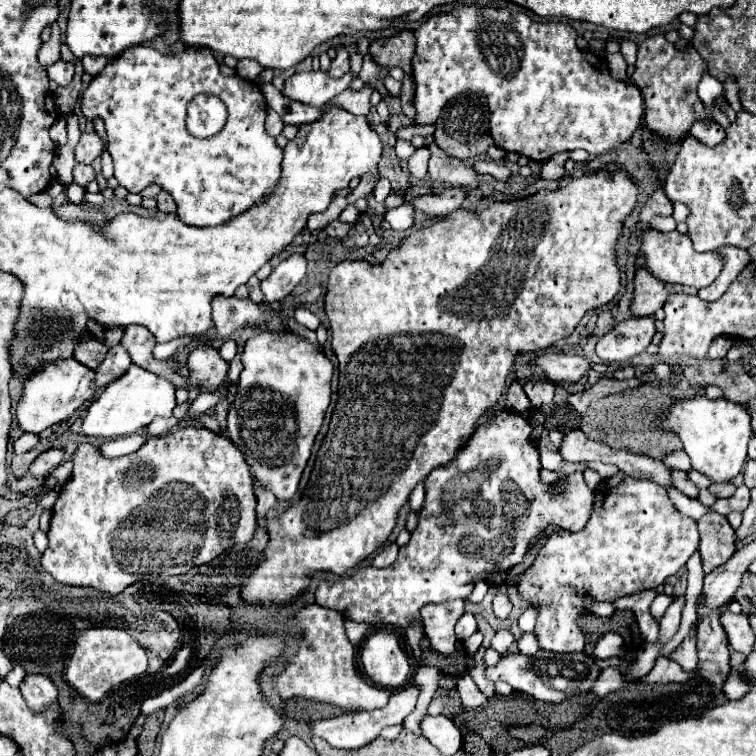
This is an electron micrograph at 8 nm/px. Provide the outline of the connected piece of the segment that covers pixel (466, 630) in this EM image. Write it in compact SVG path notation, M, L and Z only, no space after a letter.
M464 612L464 616L458 620L456 624L456 638L458 640L466 640L470 638L474 632L478 630L478 624L476 624L476 616L472 612Z

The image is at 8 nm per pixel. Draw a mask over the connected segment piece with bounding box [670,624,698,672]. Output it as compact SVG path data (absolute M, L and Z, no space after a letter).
M696 624L690 628L690 634L684 638L684 642L682 642L676 650L670 652L670 658L676 660L686 672L694 670L696 664L698 664L698 656L696 656L696 640L694 640L694 636L696 636Z

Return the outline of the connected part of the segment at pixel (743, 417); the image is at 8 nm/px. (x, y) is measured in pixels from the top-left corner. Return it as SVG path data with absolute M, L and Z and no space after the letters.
M692 396L682 400L676 398L666 412L656 416L660 428L676 432L684 452L690 456L692 468L718 484L726 484L740 474L748 458L748 440L752 436L750 420L752 416L744 406L724 398L710 400L706 396Z

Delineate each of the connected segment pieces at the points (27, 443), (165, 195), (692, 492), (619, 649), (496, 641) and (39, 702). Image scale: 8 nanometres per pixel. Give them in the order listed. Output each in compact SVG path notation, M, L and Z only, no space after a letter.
M24 432L24 434L14 442L14 452L20 454L20 452L26 452L26 450L32 450L36 444L38 444L38 434Z
M160 192L158 194L158 210L160 212L176 212L176 202L172 200L170 192Z
M672 468L672 482L674 482L674 486L676 486L682 494L686 494L686 496L690 496L690 498L696 498L696 496L698 496L698 488L688 480L688 474L686 474L684 470Z
M604 634L596 648L594 648L594 656L596 658L610 658L610 656L622 656L626 652L626 646L624 646L624 638L620 638L620 634Z
M500 630L500 632L496 632L496 636L492 638L492 648L494 648L496 652L504 654L504 652L510 648L512 642L514 642L514 634L510 634L508 630Z
M28 674L26 680L20 686L22 696L26 700L26 704L30 706L30 710L34 712L42 712L52 704L58 704L58 690L54 686L54 682L46 676L40 674Z

